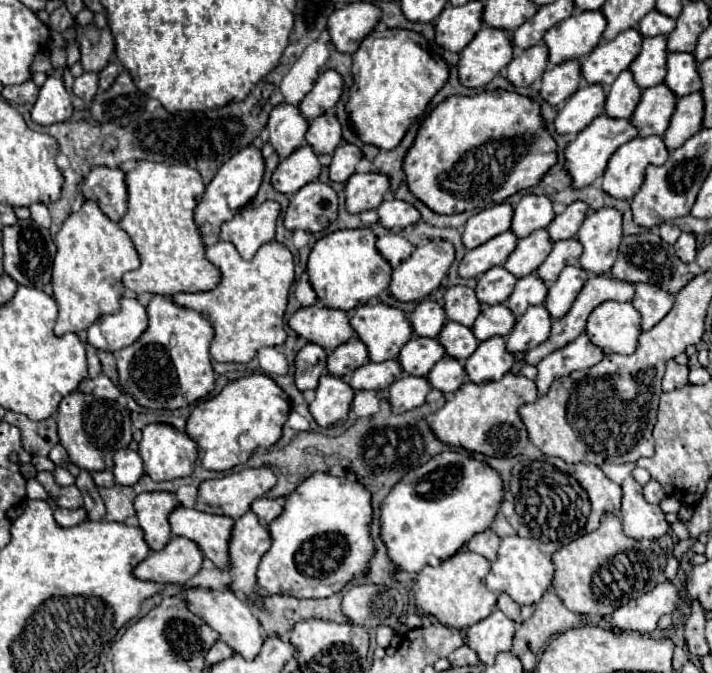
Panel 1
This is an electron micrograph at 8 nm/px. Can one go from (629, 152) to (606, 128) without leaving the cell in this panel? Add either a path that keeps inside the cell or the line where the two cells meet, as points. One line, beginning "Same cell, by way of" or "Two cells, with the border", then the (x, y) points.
Two cells, with the border (599, 181), (606, 172), (610, 157), (624, 143), (629, 143), (632, 139), (639, 136)

